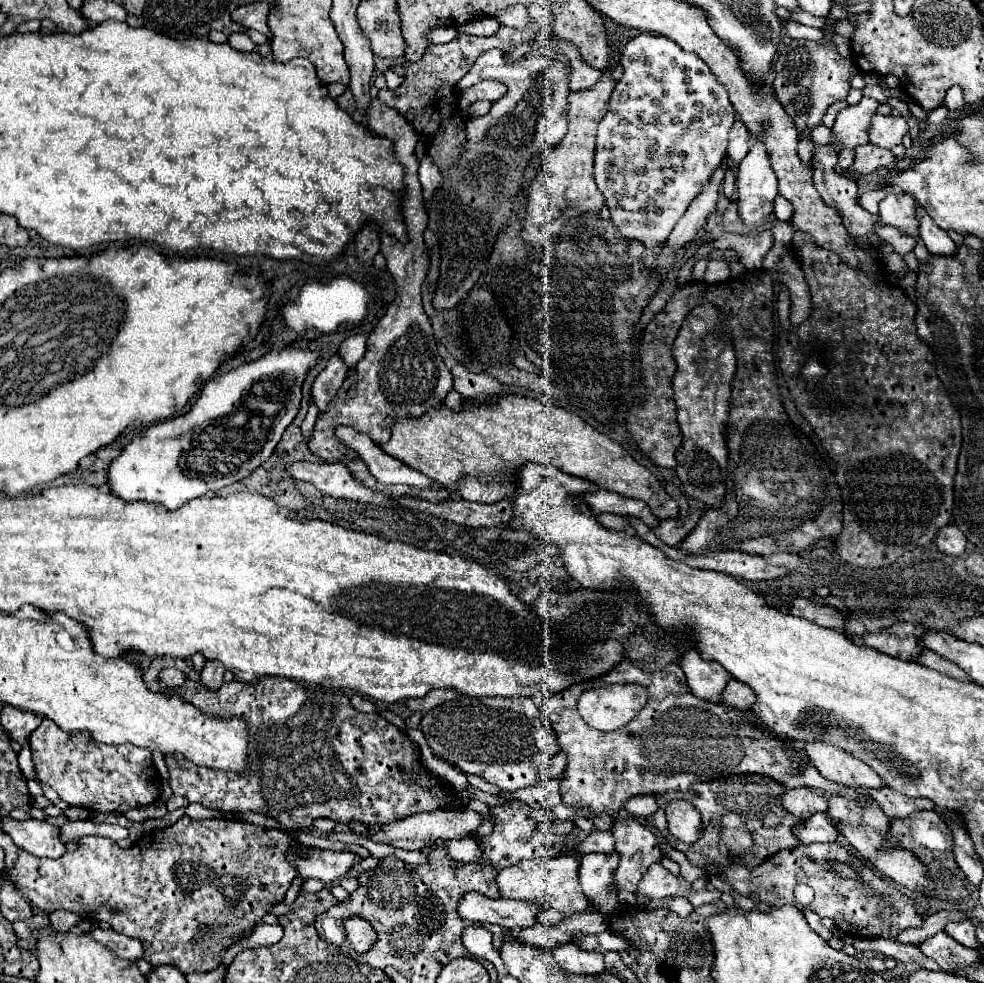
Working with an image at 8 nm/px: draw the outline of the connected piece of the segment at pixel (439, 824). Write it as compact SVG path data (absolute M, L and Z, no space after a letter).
M464 807L464 809L454 809L454 811L434 811L434 813L410 815L406 819L374 827L374 831L370 831L366 837L376 843L388 843L392 847L420 851L426 845L434 845L434 841L438 841L438 839L462 839L468 833L474 833L480 827L480 823L482 823L482 817L476 811Z

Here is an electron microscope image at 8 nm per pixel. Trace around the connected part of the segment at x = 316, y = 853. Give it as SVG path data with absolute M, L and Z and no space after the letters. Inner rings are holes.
M308 847L310 855L298 859L296 853L288 853L288 859L292 863L298 863L298 875L304 879L322 879L326 883L336 883L342 879L356 863L362 861L362 857L346 851L326 851Z

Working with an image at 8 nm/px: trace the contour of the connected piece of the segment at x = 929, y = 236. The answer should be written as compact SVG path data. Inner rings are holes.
M918 207L918 221L920 221L920 237L926 245L926 249L930 251L930 255L954 255L958 251L956 243L948 237L946 231L942 231L932 219L930 215L926 215L920 207Z

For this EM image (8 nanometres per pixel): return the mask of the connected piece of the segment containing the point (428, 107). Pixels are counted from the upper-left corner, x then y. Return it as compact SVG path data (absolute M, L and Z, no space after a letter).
M530 17L530 23L524 29L514 29L514 27L502 25L490 37L474 37L474 35L464 35L462 33L450 43L432 45L432 47L426 49L426 53L422 55L420 61L404 63L406 77L404 77L404 83L398 89L380 91L378 97L382 99L382 103L388 103L400 115L404 115L404 119L408 119L408 123L418 133L422 133L422 135L426 135L430 139L428 153L430 153L430 157L434 159L434 163L440 169L450 167L450 163L454 163L454 159L458 159L458 155L462 155L462 147L466 143L464 125L458 125L454 121L456 83L470 71L470 67L474 65L474 61L478 59L478 55L482 51L488 51L488 49L494 49L494 47L512 51L514 45L530 41L534 37L534 33L536 33L536 27L538 27L538 23Z

